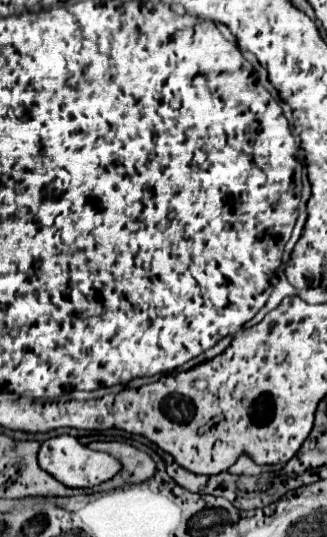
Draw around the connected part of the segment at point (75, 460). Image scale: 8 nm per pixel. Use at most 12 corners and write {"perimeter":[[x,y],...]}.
{"perimeter":[[68,434],[46,440],[38,462],[68,488],[94,488],[122,468]]}

